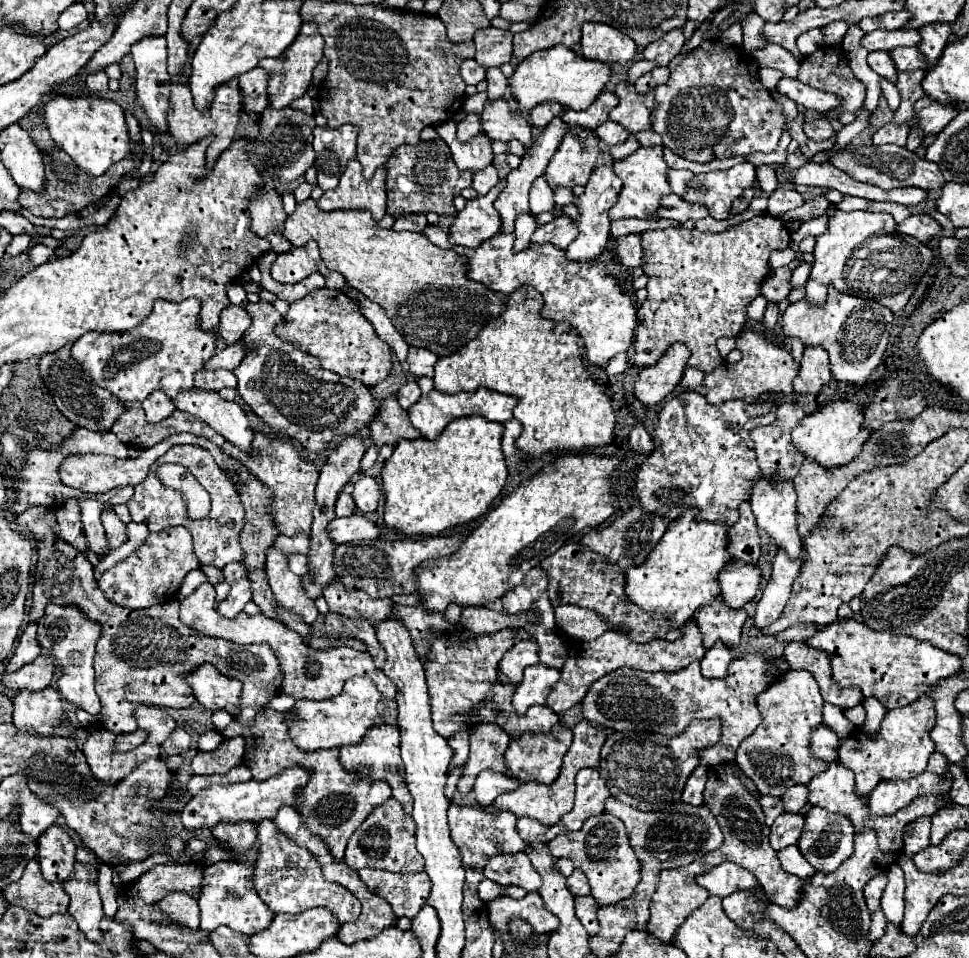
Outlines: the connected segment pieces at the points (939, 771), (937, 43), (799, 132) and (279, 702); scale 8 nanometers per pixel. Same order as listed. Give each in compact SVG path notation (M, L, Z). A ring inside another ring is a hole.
M932 755L930 761L928 761L928 767L926 767L926 773L936 775L936 779L940 781L942 777L950 775L950 773L946 771L948 765L950 765L950 761L946 761L946 757L942 757L942 755Z
M932 23L932 25L920 27L918 33L922 37L922 43L918 45L918 49L930 61L930 67L934 67L934 63L942 55L944 47L946 47L950 35L952 35L952 27L948 23Z
M797 118L789 127L789 133L791 137L798 141L799 145L802 146L807 143L809 140L803 131L803 122L800 120L801 118Z
M282 693L282 695L278 694L278 696L272 698L266 705L264 705L264 707L262 707L262 710L274 708L274 710L279 712L286 712L290 710L294 704L295 699L293 697Z

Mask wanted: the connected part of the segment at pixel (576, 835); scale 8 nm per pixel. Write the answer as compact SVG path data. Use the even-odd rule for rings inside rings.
M610 813L586 819L580 831L562 833L554 837L548 847L556 859L566 857L576 865L576 869L586 873L592 887L592 897L600 907L628 899L640 881L640 861L630 847L624 823Z

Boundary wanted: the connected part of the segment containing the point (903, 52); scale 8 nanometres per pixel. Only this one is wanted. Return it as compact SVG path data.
M898 47L890 51L890 57L898 71L914 71L914 69L926 71L926 59L918 53L916 47Z

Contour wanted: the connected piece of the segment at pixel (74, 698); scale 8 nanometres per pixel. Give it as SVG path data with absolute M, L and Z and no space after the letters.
M48 605L46 611L50 611L50 641L56 641L56 659L60 661L64 675L62 675L57 684L60 695L72 703L88 711L90 715L100 713L100 701L94 691L94 649L96 641L100 637L100 625L96 621L90 621L82 609L76 605Z

